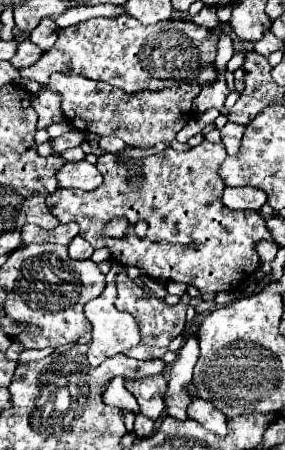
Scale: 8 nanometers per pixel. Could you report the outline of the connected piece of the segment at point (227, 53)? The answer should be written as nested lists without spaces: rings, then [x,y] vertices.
[[[221,34],[217,43],[217,56],[215,61],[217,69],[221,70],[221,64],[225,64],[226,70],[226,65],[233,55],[234,47],[232,39],[225,34]]]

